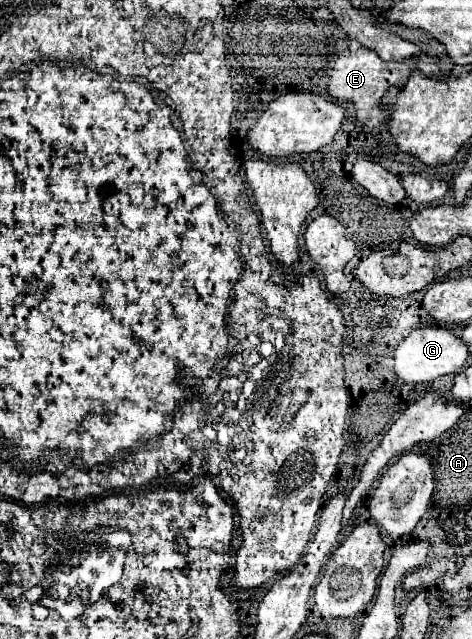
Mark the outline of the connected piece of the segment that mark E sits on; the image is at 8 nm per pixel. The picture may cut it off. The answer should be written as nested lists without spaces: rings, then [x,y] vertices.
[[[356,46],[350,50],[344,50],[332,72],[330,72],[330,82],[326,86],[326,92],[330,96],[334,96],[340,102],[352,102],[354,104],[354,118],[358,122],[362,122],[364,126],[378,126],[386,120],[388,112],[380,110],[380,100],[382,96],[388,92],[388,88],[392,86],[400,86],[404,84],[404,80],[410,76],[410,72],[414,72],[414,62],[406,60],[406,62],[382,62],[378,58],[378,54],[374,54],[372,50],[366,50],[364,46]]]

